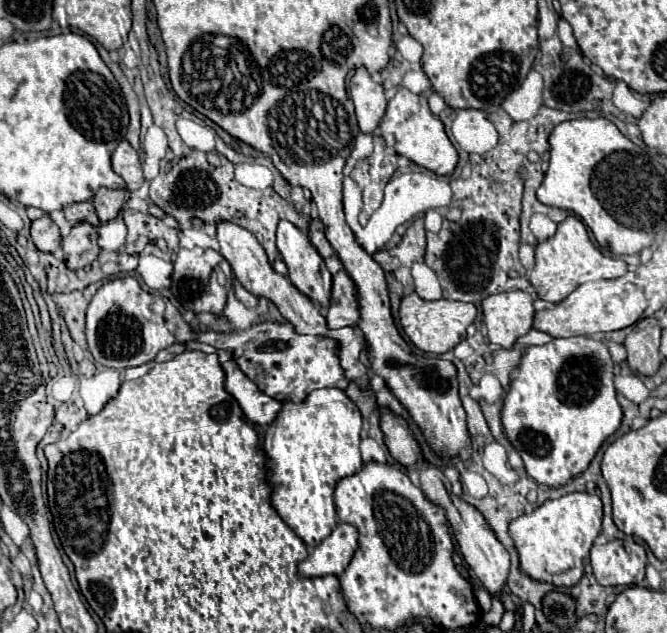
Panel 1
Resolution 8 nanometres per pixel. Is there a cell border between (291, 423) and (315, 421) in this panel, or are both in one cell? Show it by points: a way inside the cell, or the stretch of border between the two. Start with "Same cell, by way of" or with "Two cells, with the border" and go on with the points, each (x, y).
Same cell, by way of (301, 428)

